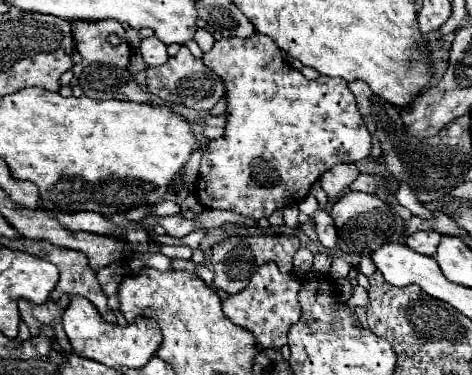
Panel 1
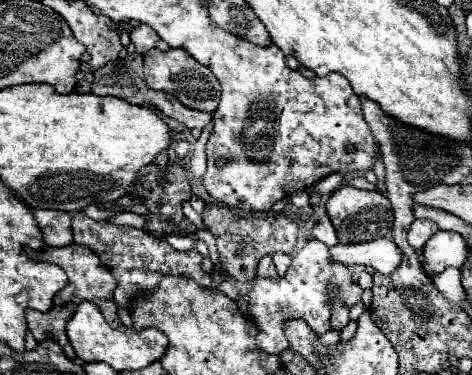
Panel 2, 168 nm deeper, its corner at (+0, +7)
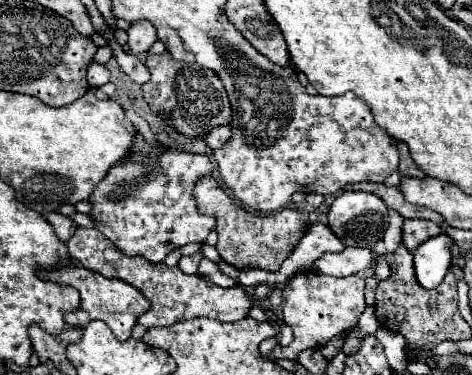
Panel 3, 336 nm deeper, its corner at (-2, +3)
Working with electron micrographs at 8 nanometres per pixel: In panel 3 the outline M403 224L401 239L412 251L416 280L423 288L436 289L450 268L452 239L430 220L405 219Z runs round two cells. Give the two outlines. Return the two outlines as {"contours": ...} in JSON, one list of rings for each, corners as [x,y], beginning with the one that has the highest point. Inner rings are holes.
{"contours":[[[[405,219],[402,226],[402,241],[406,248],[413,251],[420,244],[442,232],[440,226],[424,219]]],[[[448,234],[433,236],[412,251],[416,280],[423,288],[436,289],[451,263],[453,241]]]]}

